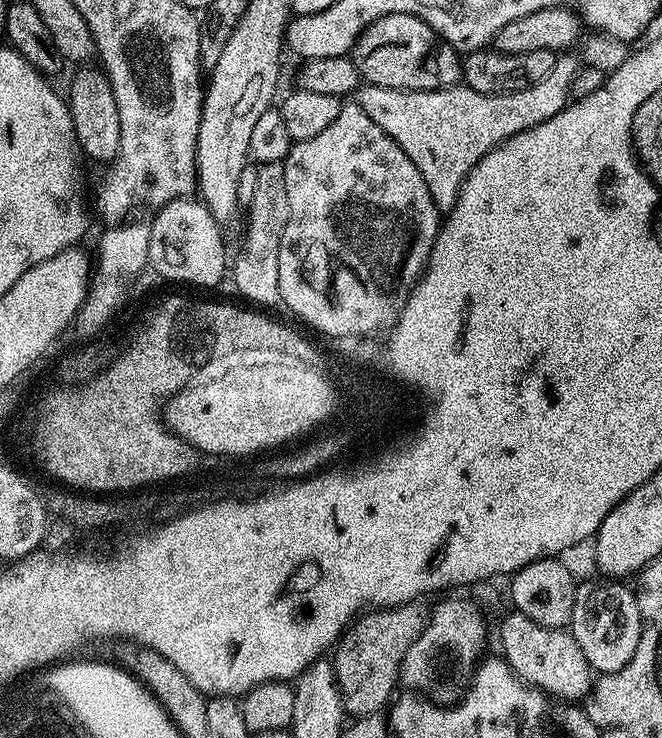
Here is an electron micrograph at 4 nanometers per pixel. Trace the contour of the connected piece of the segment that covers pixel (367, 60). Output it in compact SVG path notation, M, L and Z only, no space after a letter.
M390 14L374 22L356 39L350 59L356 63L361 81L403 92L454 88L462 80L461 53L445 44L430 25L410 14Z

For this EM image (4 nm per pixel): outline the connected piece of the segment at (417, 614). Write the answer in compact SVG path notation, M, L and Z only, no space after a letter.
M413 602L402 604L399 608L365 611L349 623L344 635L340 637L334 648L336 656L331 657L331 662L344 711L349 717L375 716L384 703L387 705L393 699L406 650L410 650L418 634L422 634L426 623L426 612L420 606Z

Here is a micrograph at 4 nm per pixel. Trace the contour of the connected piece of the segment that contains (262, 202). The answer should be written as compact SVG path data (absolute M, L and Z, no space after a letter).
M283 163L259 165L254 198L246 205L246 212L248 238L244 242L244 250L240 257L237 260L235 257L231 265L230 280L232 276L237 290L249 300L249 305L268 310L271 304L281 303L278 290L278 246L282 242L282 230L286 230L286 222L290 222L290 201L286 195Z

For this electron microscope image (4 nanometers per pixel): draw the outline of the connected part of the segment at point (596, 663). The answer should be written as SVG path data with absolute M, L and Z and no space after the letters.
M612 578L595 579L577 587L570 631L578 646L582 646L582 654L586 654L589 666L597 673L607 674L622 670L622 666L634 658L634 650L638 650L640 607L635 591L624 585L627 583Z

